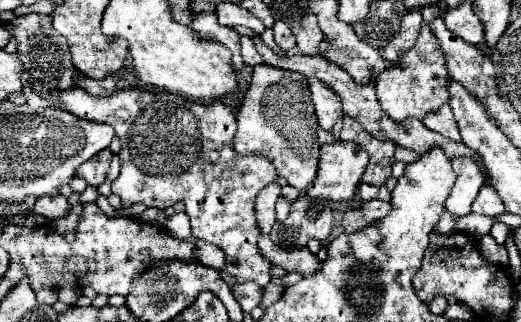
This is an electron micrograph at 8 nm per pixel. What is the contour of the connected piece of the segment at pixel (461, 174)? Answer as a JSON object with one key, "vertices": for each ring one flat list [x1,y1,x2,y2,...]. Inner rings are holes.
{"vertices":[[455,157,453,159,453,171,457,175,451,195,445,201,445,209,451,215,463,217,471,213,471,203,475,201,479,189,485,183,485,177,481,173,479,161,469,157]]}

